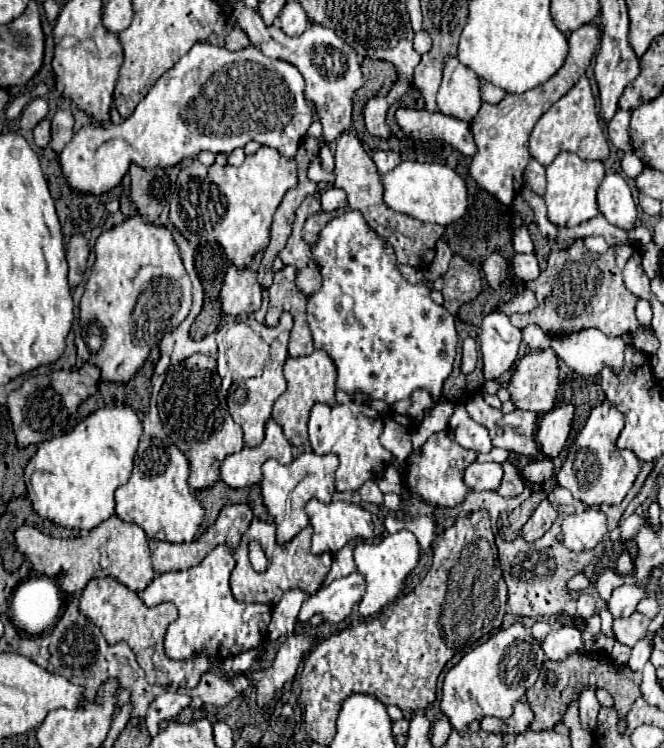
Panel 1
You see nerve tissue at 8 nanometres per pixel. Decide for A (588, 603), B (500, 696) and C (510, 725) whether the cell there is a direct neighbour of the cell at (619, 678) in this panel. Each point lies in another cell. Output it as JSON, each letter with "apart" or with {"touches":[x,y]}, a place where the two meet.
{"A":"apart","B":{"touches":[535,680]},"C":{"touches":[532,710]}}

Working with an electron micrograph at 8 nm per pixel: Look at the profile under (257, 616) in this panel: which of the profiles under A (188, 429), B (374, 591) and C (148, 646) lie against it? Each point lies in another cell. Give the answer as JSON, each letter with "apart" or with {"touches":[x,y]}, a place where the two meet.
{"A":"apart","B":"apart","C":{"touches":[167,626]}}

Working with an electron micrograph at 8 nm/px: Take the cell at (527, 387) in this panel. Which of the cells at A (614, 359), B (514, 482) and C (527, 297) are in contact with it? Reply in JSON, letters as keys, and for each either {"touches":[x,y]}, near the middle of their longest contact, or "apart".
{"A":{"touches":[555,351]},"B":"apart","C":"apart"}

